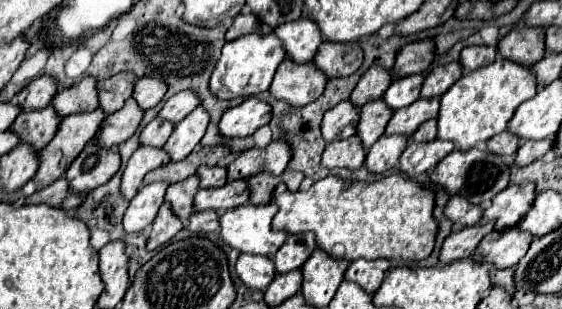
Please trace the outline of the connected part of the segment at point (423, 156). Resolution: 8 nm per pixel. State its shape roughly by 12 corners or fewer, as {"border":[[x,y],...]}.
{"border":[[411,141],[400,170],[419,175],[451,151],[449,141]]}

